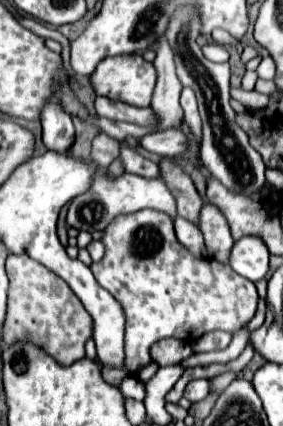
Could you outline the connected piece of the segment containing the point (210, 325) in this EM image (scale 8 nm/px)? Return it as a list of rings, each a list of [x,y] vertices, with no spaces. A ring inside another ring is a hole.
[[[140,210],[134,214],[118,216],[110,226],[106,226],[102,234],[102,244],[106,248],[104,258],[100,262],[92,262],[90,270],[96,282],[108,290],[120,304],[126,316],[126,334],[124,334],[124,366],[112,368],[104,366],[102,376],[110,386],[120,386],[120,382],[128,376],[135,376],[139,370],[151,362],[150,348],[162,338],[180,338],[180,340],[196,340],[206,332],[224,330],[238,332],[246,326],[258,308],[258,294],[254,282],[236,274],[230,266],[224,266],[210,258],[194,258],[174,234],[174,224],[166,214],[156,210]]]

